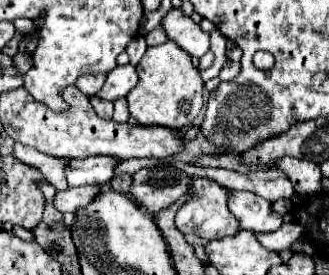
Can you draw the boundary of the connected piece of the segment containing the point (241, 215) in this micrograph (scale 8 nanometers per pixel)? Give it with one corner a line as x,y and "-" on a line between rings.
229,189
227,205
233,217
239,221
239,227
253,233
277,231
283,223
283,217
273,211
267,199
261,199
249,191

